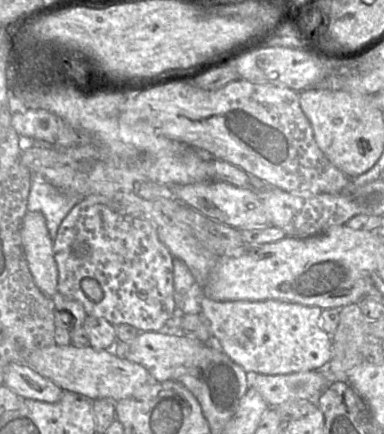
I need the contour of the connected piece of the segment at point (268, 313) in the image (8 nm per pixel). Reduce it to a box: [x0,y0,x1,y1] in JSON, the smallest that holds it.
[201,298,332,375]

